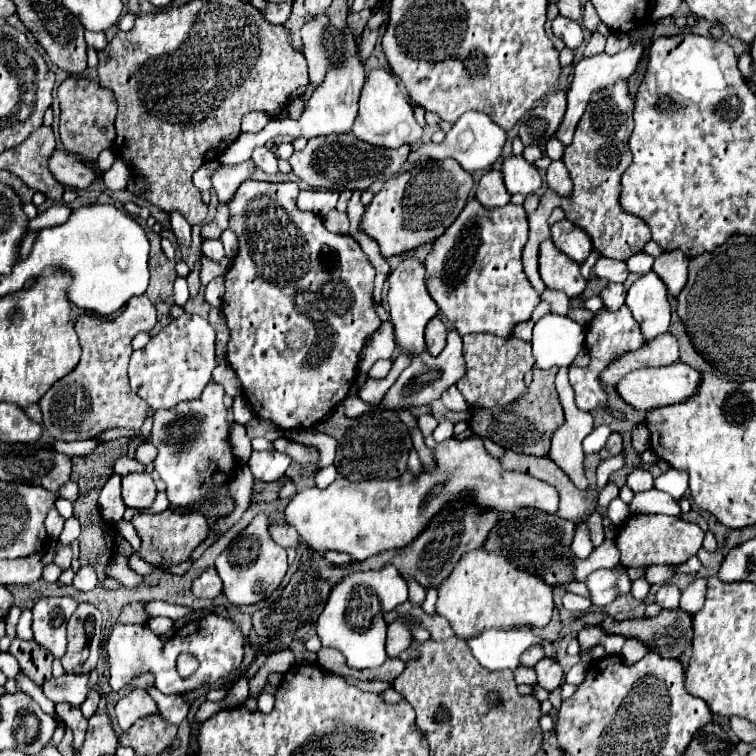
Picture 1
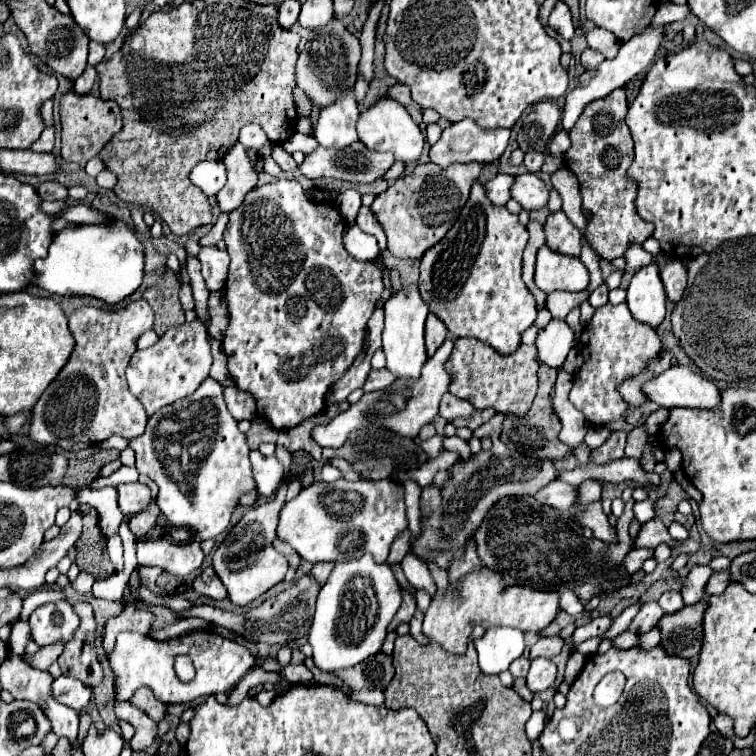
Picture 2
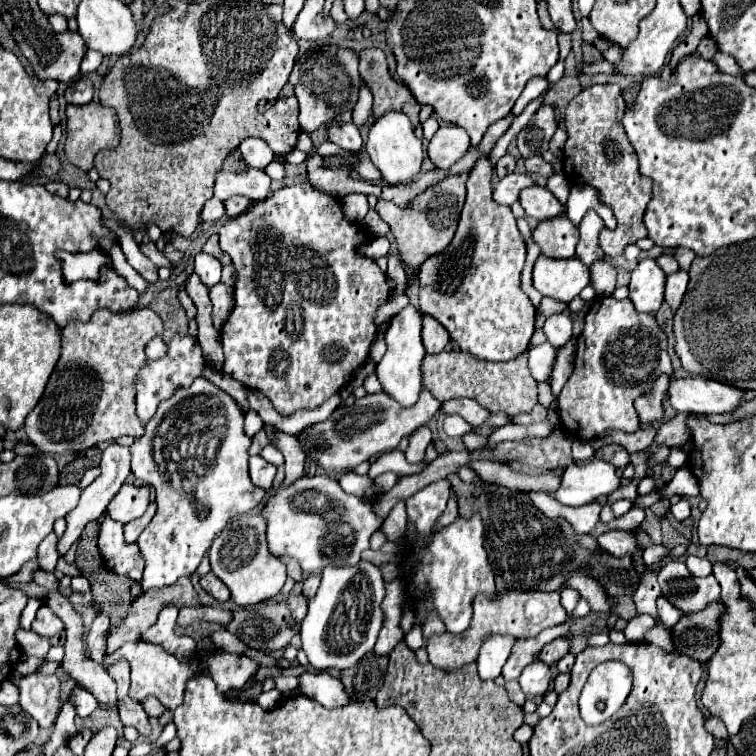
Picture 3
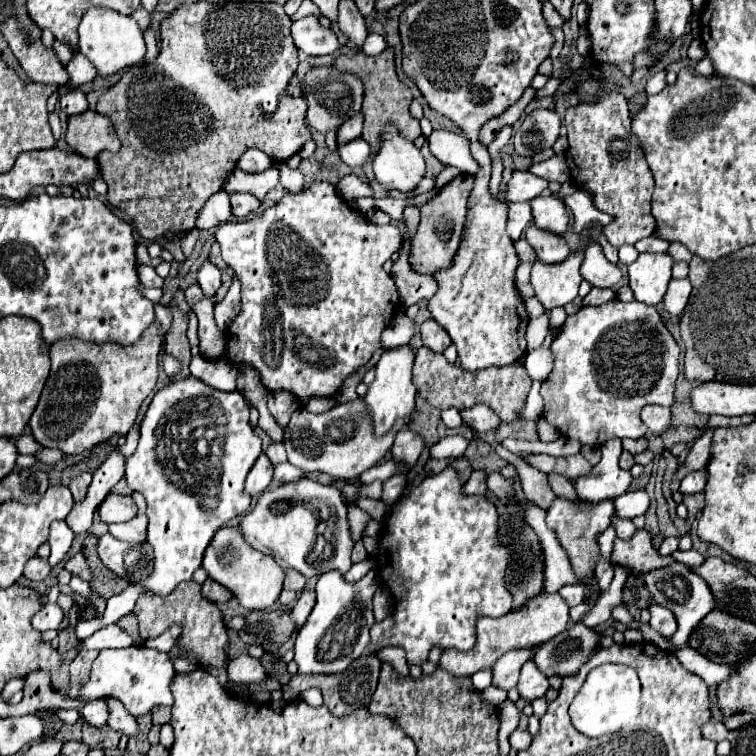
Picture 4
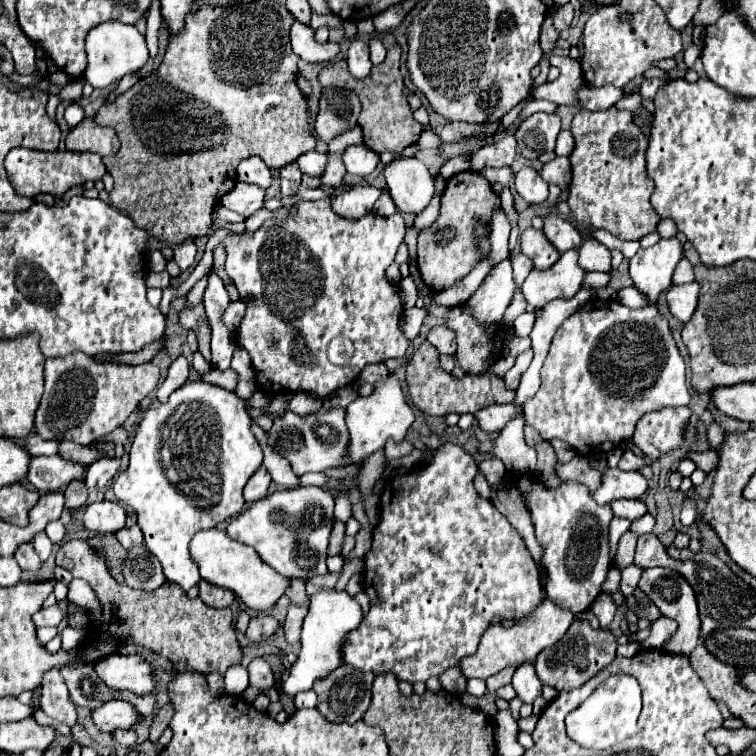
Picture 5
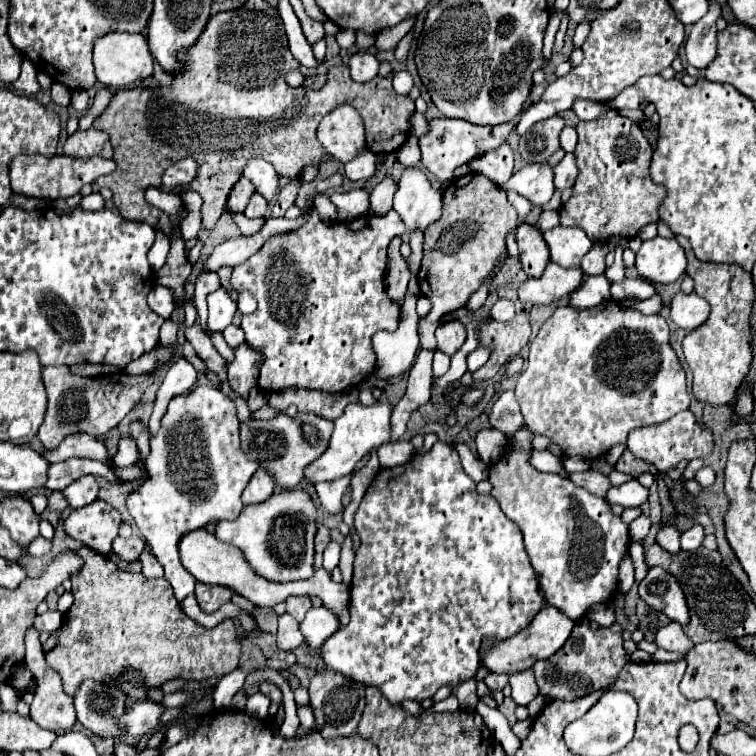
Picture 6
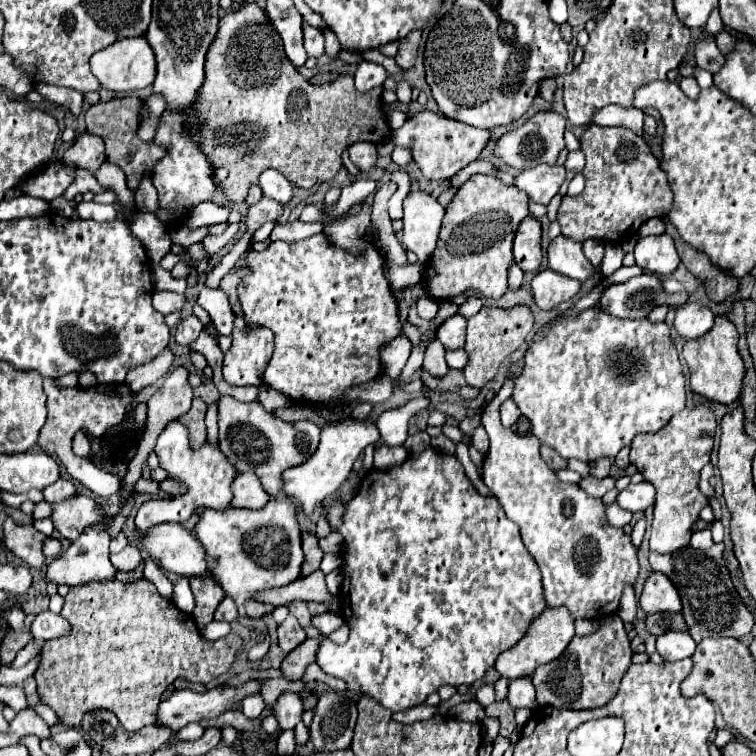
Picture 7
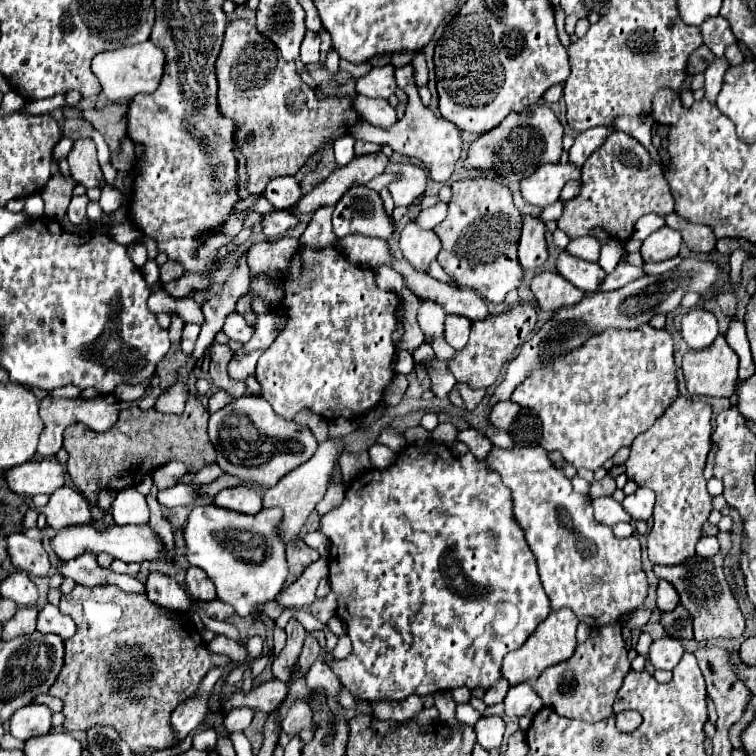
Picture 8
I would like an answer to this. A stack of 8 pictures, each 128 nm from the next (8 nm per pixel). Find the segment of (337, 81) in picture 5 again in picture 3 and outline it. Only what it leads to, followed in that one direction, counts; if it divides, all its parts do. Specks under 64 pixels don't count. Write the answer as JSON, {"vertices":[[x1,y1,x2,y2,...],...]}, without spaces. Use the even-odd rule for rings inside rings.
{"vertices":[[370,48,360,52,360,76,368,82,374,94,374,118,382,116,388,110,400,110,410,116,414,126,418,124,418,114,422,106,404,84,392,80,382,50]]}

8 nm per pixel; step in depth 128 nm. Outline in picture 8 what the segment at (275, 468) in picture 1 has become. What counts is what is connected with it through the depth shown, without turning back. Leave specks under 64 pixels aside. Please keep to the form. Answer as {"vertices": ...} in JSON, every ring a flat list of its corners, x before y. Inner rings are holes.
{"vertices":[[234,486,234,488,222,490,214,498,214,502,228,510,236,510,242,514,256,514,262,510,262,492,246,486]]}

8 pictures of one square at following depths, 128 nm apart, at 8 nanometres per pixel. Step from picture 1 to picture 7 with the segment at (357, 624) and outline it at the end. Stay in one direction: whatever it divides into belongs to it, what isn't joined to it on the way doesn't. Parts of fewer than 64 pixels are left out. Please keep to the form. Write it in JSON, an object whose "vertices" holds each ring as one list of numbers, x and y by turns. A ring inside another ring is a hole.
{"vertices":[[324,612,324,614,318,614,318,616,312,616,312,624,314,624,316,630,320,630,322,636,330,636,342,622,344,620,342,620,340,614,328,614,328,612]]}

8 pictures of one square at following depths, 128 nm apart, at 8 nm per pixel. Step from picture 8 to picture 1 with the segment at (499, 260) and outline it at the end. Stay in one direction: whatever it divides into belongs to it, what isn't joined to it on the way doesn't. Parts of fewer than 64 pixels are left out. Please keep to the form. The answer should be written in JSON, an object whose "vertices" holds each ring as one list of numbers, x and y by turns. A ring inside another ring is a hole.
{"vertices":[[426,160,384,182,382,190,364,210,360,232,378,242,384,258,414,250,420,244,436,240,458,218,472,184,472,176,456,160],[472,334,464,336,464,358,466,358,466,376,456,382,458,390,464,394,466,402,480,408,496,408,506,406,528,390,528,376,532,372,532,344,510,336,508,340,500,340,500,336,492,334]]}

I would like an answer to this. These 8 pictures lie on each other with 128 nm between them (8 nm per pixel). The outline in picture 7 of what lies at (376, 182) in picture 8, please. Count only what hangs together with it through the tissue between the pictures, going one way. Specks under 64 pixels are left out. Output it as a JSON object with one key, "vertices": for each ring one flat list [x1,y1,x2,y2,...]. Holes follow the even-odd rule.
{"vertices":[[356,180,350,186,344,186,338,202,334,206,324,206,322,212,326,216,340,216,340,214,348,212,352,204,358,204,360,200,368,198,374,190,376,190,376,182,372,182,372,180]]}

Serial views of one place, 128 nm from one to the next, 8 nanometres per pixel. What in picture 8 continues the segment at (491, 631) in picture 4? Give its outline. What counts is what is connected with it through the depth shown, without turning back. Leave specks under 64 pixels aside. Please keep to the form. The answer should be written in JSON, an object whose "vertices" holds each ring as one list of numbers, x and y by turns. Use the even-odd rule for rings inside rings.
{"vertices":[[570,608,552,610,548,614,548,618,532,632,532,636,518,650,504,656,502,676,510,682,510,686,516,686,520,682,538,678,540,672,544,672,548,666,568,660,576,648,576,626,578,626,578,618,574,616,574,612]]}

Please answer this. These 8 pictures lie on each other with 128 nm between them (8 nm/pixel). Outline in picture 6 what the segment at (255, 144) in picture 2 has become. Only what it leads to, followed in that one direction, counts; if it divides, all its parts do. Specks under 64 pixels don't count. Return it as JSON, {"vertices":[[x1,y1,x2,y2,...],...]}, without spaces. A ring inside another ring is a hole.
{"vertices":[[256,158,256,160,250,160,246,166,244,166,244,172,242,172,252,184,254,188,266,198,266,200,272,200,276,198,278,190,280,190,280,178,276,174,276,170,272,168,272,164,268,164,266,160,262,158]]}

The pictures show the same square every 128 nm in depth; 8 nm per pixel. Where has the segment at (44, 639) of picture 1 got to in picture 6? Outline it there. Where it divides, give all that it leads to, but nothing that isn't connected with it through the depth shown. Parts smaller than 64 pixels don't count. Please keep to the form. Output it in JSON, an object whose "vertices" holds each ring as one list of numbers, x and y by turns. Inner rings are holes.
{"vertices":[[44,612,44,614,38,614,34,618,34,628,38,632,56,632,58,628,62,626,62,614,60,612]]}

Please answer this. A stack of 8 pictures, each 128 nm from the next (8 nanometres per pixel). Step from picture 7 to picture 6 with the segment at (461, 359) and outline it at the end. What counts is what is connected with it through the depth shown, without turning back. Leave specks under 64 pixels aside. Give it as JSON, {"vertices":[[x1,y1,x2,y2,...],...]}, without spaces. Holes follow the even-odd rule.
{"vertices":[[478,348,472,354,468,354,468,370,476,372,484,362,488,362,488,356,492,354,492,348]]}

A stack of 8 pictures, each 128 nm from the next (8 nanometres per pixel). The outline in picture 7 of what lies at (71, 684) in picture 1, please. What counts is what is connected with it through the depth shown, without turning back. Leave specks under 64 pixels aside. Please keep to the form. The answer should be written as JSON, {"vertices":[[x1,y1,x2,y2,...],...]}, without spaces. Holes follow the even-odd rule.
{"vertices":[[252,680,238,688,214,688,204,694,192,690,178,690,164,700,156,712,156,724,162,728,180,730,190,722,216,718,226,712,234,702,260,692,260,682]]}

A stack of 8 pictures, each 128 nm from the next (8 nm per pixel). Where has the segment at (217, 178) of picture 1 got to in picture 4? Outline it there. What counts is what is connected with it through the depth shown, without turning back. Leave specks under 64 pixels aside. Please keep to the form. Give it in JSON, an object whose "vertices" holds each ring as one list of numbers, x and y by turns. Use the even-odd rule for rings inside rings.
{"vertices":[[232,194,230,204,232,204,232,214,236,218,246,218,252,212,256,212,258,206,260,206,258,198,252,196,252,194]]}

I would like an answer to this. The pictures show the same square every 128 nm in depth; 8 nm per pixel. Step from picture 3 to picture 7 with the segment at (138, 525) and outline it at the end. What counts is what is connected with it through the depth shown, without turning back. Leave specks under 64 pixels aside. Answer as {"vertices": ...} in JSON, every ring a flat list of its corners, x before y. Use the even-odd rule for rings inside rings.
{"vertices":[[128,544,122,552,110,554,110,560,112,560,114,568,130,572,130,570,134,570,142,562,142,554,140,554,140,548,136,544]]}

